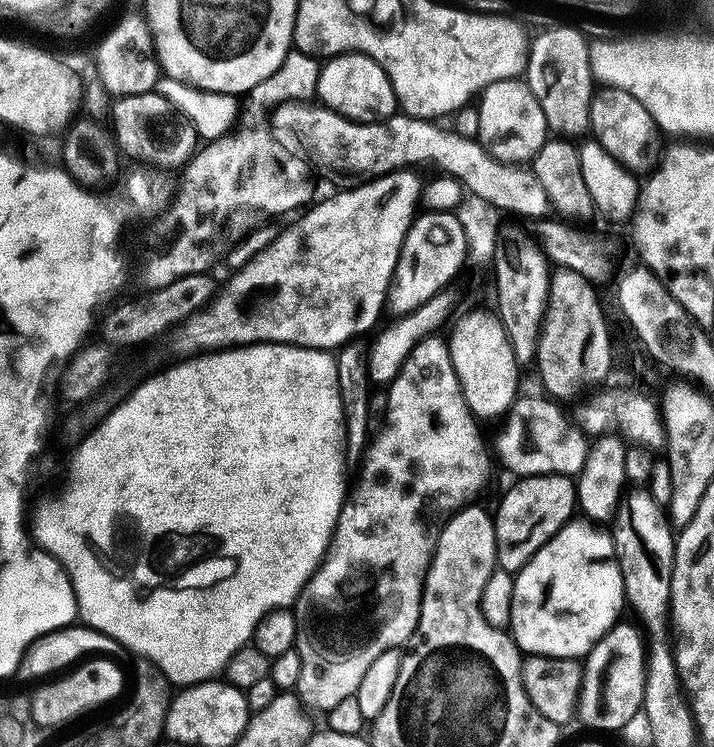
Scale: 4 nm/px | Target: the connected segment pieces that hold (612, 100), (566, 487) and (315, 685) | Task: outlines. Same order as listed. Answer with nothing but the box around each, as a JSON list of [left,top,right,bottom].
[[590,87,662,174],[494,476,578,573],[294,334,493,710]]

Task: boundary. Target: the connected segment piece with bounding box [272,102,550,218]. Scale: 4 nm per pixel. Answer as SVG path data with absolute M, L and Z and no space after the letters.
M289 102L276 106L272 121L273 131L289 152L306 154L315 167L317 164L322 171L336 176L375 178L433 160L441 173L455 176L471 195L484 199L499 211L512 210L522 216L540 218L550 206L540 180L529 169L493 160L483 144L460 137L448 128L447 132L431 120L393 114L373 124L360 124L316 102Z

